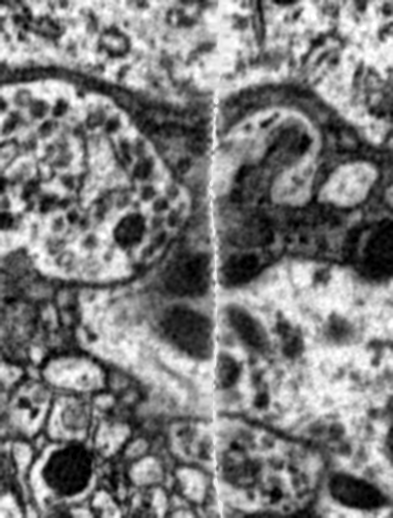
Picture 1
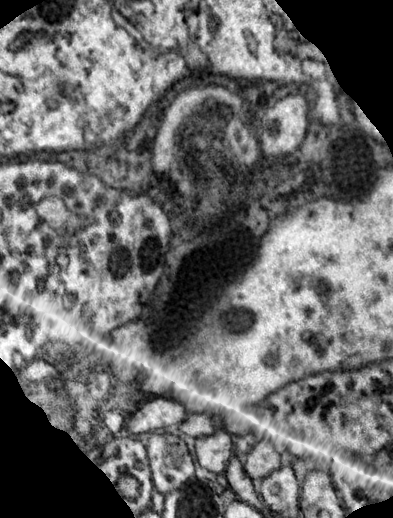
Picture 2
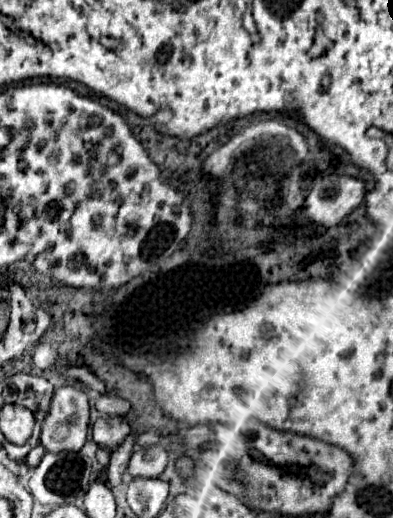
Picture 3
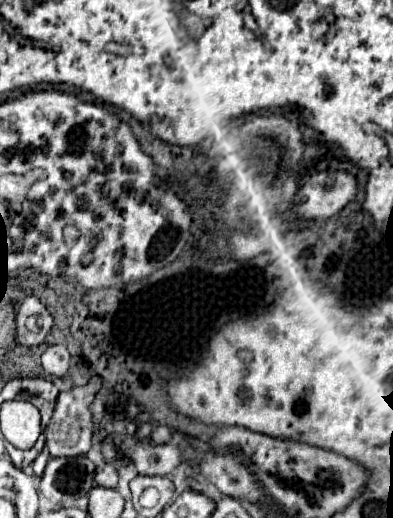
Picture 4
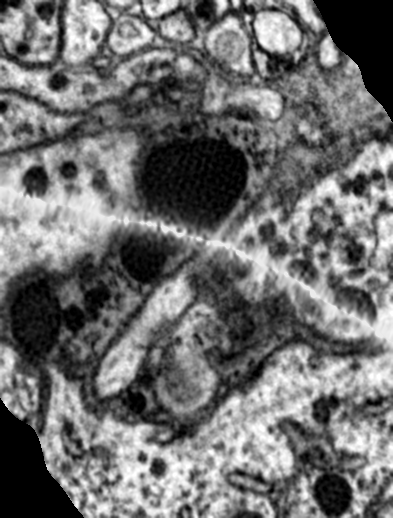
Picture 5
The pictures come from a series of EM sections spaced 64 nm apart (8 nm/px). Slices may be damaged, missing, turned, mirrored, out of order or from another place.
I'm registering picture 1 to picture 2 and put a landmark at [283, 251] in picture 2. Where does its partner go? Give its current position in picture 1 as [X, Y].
[278, 295]

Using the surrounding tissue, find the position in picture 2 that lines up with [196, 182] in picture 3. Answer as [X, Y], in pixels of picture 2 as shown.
[154, 186]

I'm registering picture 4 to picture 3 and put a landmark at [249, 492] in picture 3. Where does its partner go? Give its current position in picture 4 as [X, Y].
[249, 501]

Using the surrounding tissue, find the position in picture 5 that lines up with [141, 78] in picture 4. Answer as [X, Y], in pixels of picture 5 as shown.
[340, 396]

